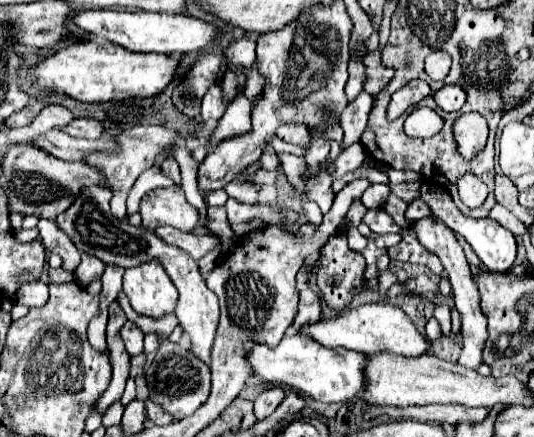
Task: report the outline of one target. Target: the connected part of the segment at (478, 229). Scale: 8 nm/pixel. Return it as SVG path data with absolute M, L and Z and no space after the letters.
M423 184L421 186L421 200L425 200L429 204L429 208L433 210L435 218L443 220L453 232L465 236L465 240L473 246L475 254L481 258L481 262L483 262L483 266L487 270L491 270L491 272L509 272L509 268L515 264L515 252L517 252L515 236L507 228L503 228L497 220L493 220L493 218L469 218L469 216L463 216L455 208L451 196L443 188L439 190L439 188L433 188L431 184Z

